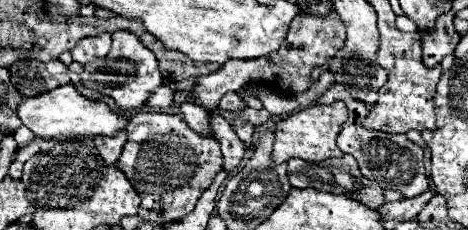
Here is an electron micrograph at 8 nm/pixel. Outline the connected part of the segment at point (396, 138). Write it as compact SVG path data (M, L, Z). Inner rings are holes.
M332 85L318 101L344 101L348 107L348 121L344 123L340 135L338 135L338 147L342 153L350 153L360 167L362 177L372 179L380 183L384 189L392 189L402 193L404 197L416 197L428 189L428 177L424 171L424 159L422 159L422 147L412 143L406 135L390 135L380 131L368 131L362 127L364 117L368 115L368 105L362 101L356 101L348 87L344 85Z

